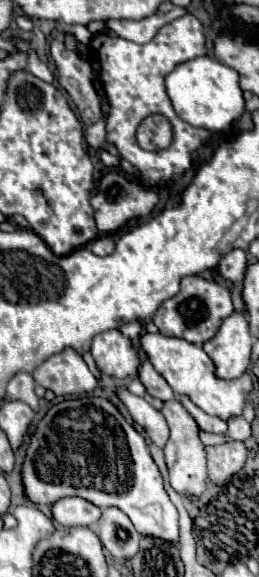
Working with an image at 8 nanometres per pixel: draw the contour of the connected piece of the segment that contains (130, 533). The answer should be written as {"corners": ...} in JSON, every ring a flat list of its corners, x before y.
{"corners":[[106,508,98,520,98,538,114,558,132,558,138,552,140,534,118,508]]}

